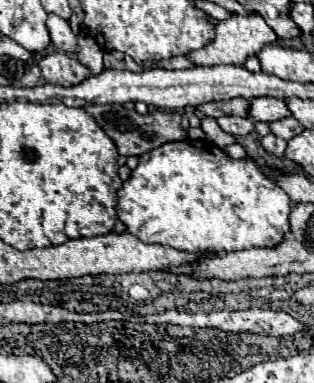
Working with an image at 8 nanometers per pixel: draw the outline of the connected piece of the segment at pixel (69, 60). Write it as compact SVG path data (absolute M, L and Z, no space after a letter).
M62 52L42 56L38 60L38 66L46 82L60 84L60 86L74 86L76 82L82 82L84 78L88 78L88 74L92 74L74 56L68 56Z

